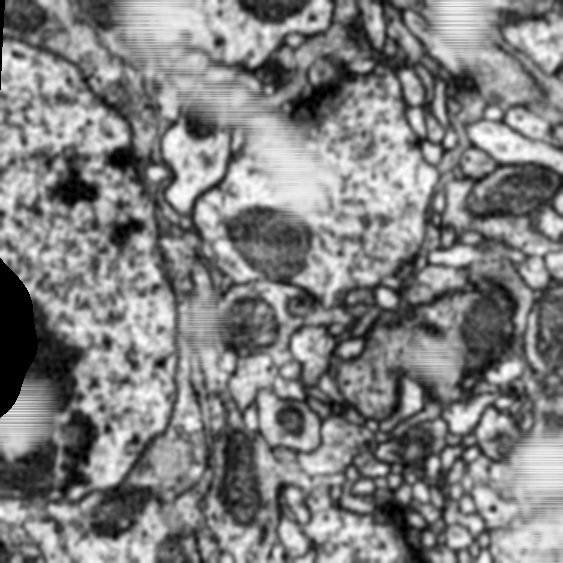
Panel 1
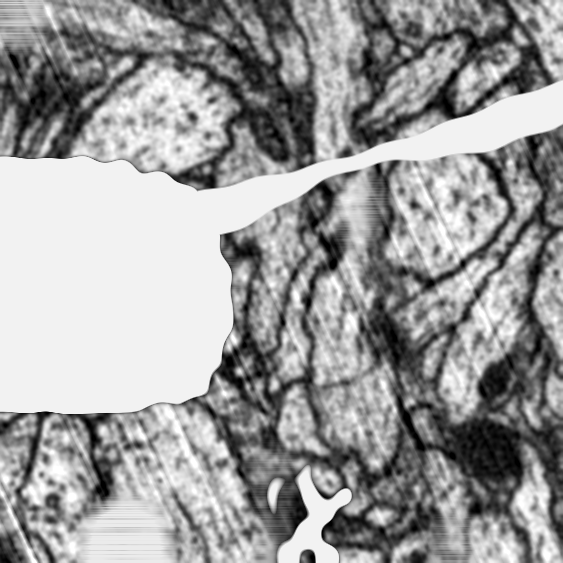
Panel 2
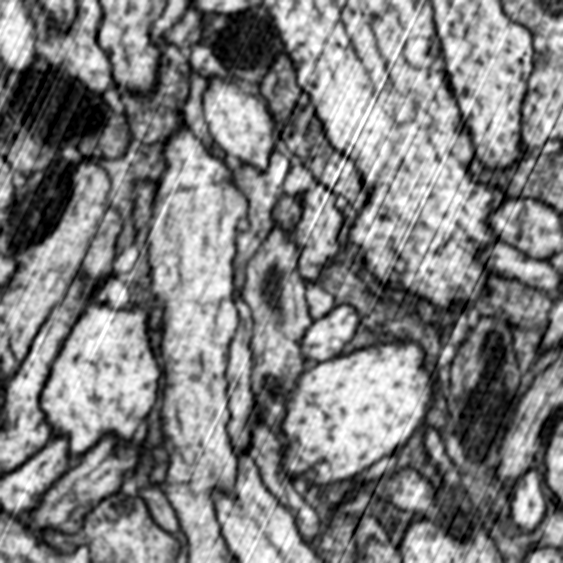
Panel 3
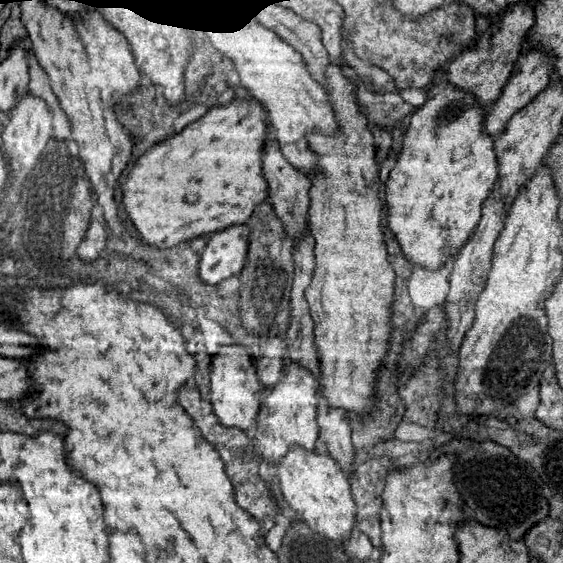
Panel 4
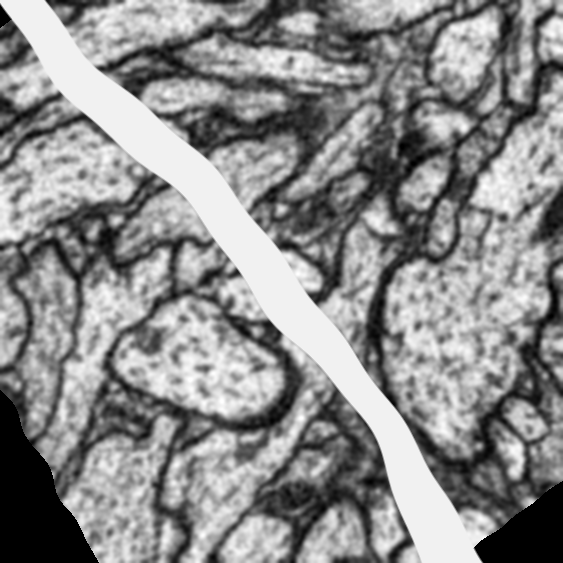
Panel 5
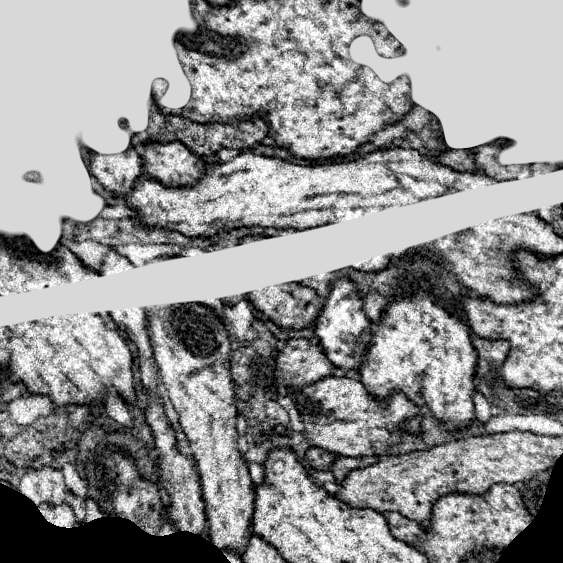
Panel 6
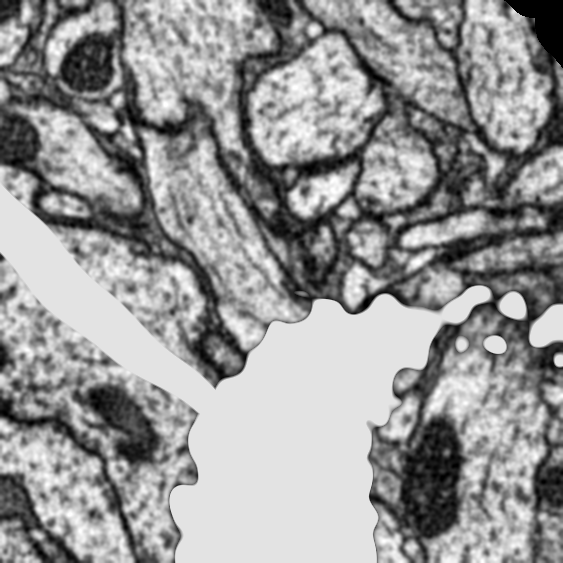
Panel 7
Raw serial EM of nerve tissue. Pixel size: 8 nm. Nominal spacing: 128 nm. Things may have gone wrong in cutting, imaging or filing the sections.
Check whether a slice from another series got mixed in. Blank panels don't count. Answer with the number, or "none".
1

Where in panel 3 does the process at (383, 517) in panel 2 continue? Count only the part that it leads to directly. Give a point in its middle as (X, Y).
(184, 34)

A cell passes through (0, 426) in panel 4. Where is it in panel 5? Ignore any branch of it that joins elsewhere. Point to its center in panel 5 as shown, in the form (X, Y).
(551, 463)

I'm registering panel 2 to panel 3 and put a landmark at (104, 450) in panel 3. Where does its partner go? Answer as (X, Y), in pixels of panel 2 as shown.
(440, 82)

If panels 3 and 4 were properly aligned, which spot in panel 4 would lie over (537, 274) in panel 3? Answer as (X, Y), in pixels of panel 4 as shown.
(3, 335)

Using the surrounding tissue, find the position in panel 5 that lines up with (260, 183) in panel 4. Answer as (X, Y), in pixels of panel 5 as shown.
(190, 318)

